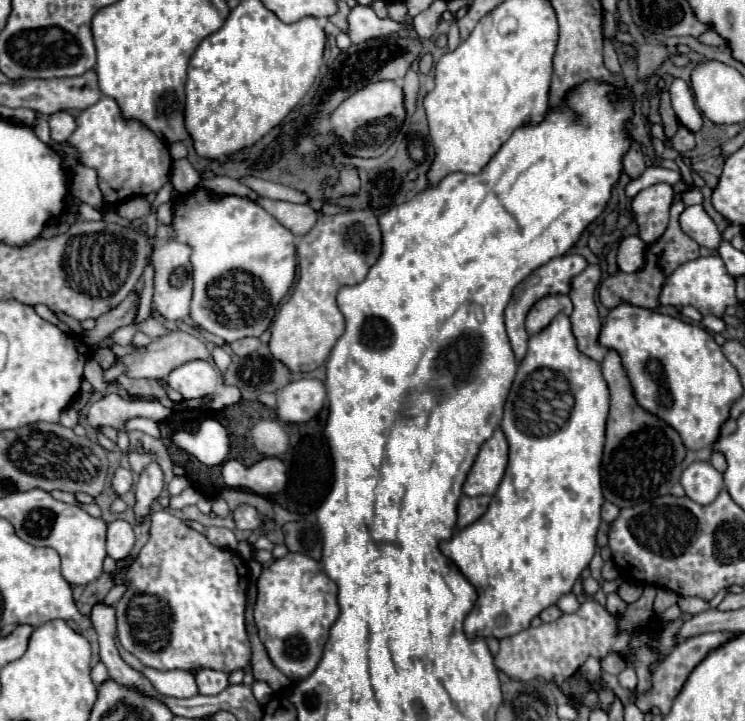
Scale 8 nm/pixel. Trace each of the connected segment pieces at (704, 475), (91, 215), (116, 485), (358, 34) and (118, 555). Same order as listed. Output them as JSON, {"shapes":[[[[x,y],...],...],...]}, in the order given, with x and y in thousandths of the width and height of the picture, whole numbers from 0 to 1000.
{"shapes":[[[[945,639],[945,642],[929,642],[918,650],[915,662],[913,662],[913,670],[921,681],[921,687],[940,698],[940,700],[950,700],[956,698],[964,684],[969,681],[972,675],[972,667],[969,667],[969,656],[961,653],[956,648],[956,642]]],[[[107,282],[107,304],[113,304],[113,307],[126,307],[126,304],[137,304],[137,301],[140,301],[137,293],[121,287],[118,282]]],[[[158,648],[156,656],[153,656],[153,664],[150,664],[150,678],[158,684],[158,687],[166,687],[177,678],[180,673],[180,659],[174,650],[166,650],[166,648]]],[[[478,7],[470,15],[467,32],[470,32],[467,49],[470,49],[472,60],[486,60],[499,51],[526,49],[526,46],[542,40],[537,32],[532,32],[526,26],[507,26],[497,10],[486,10],[486,7]]],[[[156,720],[156,723],[145,725],[142,753],[145,753],[145,770],[153,778],[174,770],[174,764],[180,759],[180,736],[177,736],[177,728],[172,723],[164,723],[164,720]]]]}

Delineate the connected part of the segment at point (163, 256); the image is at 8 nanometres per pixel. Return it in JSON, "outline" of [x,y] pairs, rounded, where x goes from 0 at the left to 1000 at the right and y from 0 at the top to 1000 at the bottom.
{"outline":[[[223,334],[207,343],[207,351],[201,354],[201,362],[207,365],[209,384],[207,384],[207,429],[223,440],[226,445],[247,442],[255,434],[255,417],[258,417],[258,365],[255,365],[255,348],[252,340],[242,334]]]}

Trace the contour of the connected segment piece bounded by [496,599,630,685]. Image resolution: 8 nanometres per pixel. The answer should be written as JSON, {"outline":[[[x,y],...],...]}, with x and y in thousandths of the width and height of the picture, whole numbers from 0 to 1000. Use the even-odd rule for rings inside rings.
{"outline":[[[787,831],[779,839],[779,845],[768,853],[757,850],[744,864],[728,864],[725,870],[709,870],[695,881],[677,883],[671,889],[666,925],[690,945],[711,945],[717,939],[730,939],[733,945],[744,945],[746,950],[754,950],[762,939],[770,936],[770,931],[792,908],[808,914],[821,900],[830,908],[840,908],[846,881],[827,881],[827,861],[830,859],[819,853],[797,831]]]}

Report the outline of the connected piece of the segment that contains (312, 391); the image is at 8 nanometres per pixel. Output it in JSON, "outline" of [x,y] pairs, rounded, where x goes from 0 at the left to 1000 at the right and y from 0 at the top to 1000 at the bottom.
{"outline":[[[403,526],[387,531],[370,545],[373,551],[373,578],[384,587],[411,587],[424,578],[438,553],[435,531],[427,526]]]}

